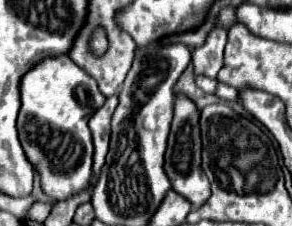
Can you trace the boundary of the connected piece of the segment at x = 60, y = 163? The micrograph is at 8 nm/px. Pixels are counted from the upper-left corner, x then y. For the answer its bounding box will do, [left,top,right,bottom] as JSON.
[19,55,105,201]

